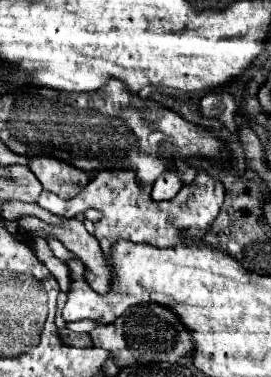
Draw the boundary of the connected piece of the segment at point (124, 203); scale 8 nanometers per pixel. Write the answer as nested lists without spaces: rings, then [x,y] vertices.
[[[203,170],[191,184],[183,186],[173,200],[165,202],[155,202],[151,198],[151,186],[137,184],[129,172],[99,172],[87,184],[85,192],[77,194],[75,198],[59,198],[57,194],[43,190],[37,198],[37,204],[61,218],[71,218],[71,212],[85,212],[87,208],[101,210],[103,218],[95,224],[95,236],[103,248],[105,260],[109,260],[113,244],[121,238],[131,242],[147,242],[159,248],[171,248],[181,242],[181,238],[191,238],[193,242],[203,240],[223,206],[223,198],[223,184],[207,176]]]

